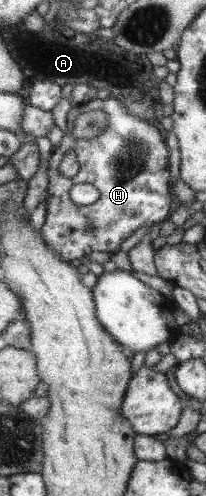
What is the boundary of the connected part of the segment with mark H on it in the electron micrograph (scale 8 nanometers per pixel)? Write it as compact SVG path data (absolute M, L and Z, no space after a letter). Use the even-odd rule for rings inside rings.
M109 97L105 100L104 110L108 116L108 126L104 134L91 139L75 139L71 136L72 123L82 112L81 106L70 109L67 114L67 126L61 142L49 157L46 188L46 214L43 225L41 225L41 239L45 245L57 253L63 261L70 261L73 258L87 256L90 252L115 253L119 245L126 238L129 238L140 226L149 226L153 222L163 221L171 210L171 203L174 201L169 194L169 148L164 142L165 132L161 130L157 122L148 122L140 119L139 116L126 112L123 105ZM65 151L75 151L78 164L77 173L72 177L65 177L59 173L59 162ZM87 183L93 185L98 192L98 200L88 206L78 206L69 199L69 188L73 184Z

